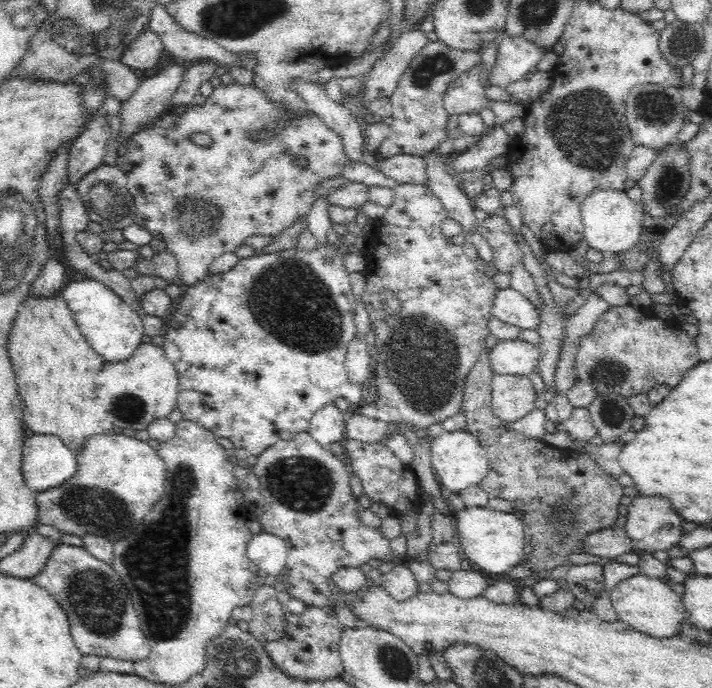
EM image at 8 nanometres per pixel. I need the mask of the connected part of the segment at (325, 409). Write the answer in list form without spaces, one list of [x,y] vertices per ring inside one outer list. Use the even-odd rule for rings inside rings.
[[[328,402],[313,414],[307,432],[318,445],[330,450],[331,444],[344,440],[347,414],[347,412],[338,409],[334,403]]]

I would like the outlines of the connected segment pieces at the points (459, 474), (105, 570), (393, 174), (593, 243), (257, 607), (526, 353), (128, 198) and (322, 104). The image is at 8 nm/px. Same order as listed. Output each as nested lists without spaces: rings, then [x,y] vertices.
[[[466,428],[447,432],[444,430],[431,443],[431,464],[436,479],[445,493],[460,493],[480,482],[489,472],[487,453],[482,449],[477,437],[468,433]]]
[[[60,543],[32,583],[47,590],[66,613],[73,641],[82,656],[117,658],[138,662],[150,652],[129,590],[110,565],[100,562],[84,547]]]
[[[405,154],[390,156],[390,158],[382,157],[377,160],[373,168],[395,180],[398,185],[408,183],[424,185],[426,183],[423,157]]]
[[[592,190],[582,206],[580,206],[581,222],[584,226],[584,237],[589,246],[599,250],[605,255],[620,254],[630,250],[634,242],[638,242],[640,234],[644,231],[641,224],[643,207],[640,202],[628,197],[626,191],[612,190]]]
[[[260,584],[251,602],[254,618],[249,622],[249,631],[259,642],[276,640],[284,636],[284,604],[278,603],[273,585]]]
[[[519,338],[500,340],[488,349],[488,363],[493,374],[528,376],[539,366],[539,347]]]
[[[104,162],[76,182],[76,190],[90,222],[96,222],[105,229],[121,231],[135,223],[136,205],[129,190],[125,188],[127,180],[126,173],[117,164],[109,165]]]
[[[295,79],[287,88],[302,97],[306,109],[319,116],[326,126],[341,136],[349,160],[362,161],[362,149],[365,149],[362,126],[346,107],[328,98],[323,84]]]

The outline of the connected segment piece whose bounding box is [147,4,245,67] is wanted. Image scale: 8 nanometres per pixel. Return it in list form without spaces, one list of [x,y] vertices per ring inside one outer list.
[[[154,4],[152,11],[149,11],[147,28],[160,36],[170,54],[184,60],[184,62],[186,60],[198,60],[198,58],[210,58],[211,62],[216,62],[219,65],[245,66],[245,56],[228,52],[217,42],[178,27],[162,4]]]

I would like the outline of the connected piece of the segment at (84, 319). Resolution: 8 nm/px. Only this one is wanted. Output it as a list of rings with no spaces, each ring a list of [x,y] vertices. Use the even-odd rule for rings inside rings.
[[[81,278],[62,289],[68,308],[73,312],[74,320],[84,335],[86,342],[103,358],[104,362],[122,362],[142,344],[145,332],[141,316],[132,309],[104,283]]]

